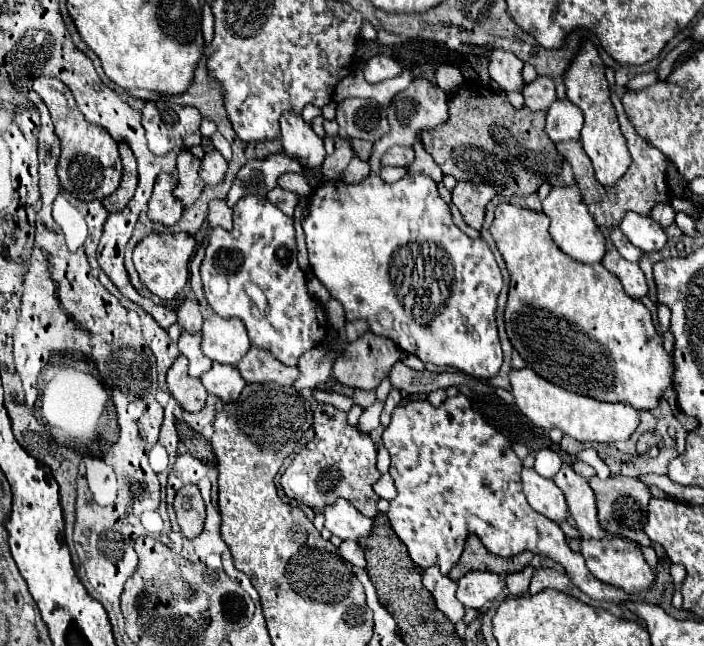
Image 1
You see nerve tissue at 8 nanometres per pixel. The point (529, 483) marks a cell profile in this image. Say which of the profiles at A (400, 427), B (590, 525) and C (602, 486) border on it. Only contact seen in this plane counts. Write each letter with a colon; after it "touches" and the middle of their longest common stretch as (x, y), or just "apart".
A: touches (529, 503)
B: touches (562, 494)
C: apart

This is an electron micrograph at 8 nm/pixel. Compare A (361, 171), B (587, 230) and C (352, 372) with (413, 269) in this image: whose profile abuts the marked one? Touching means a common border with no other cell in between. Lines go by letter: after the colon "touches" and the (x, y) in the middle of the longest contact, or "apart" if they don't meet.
A: touches (356, 182)
B: apart
C: touches (387, 338)

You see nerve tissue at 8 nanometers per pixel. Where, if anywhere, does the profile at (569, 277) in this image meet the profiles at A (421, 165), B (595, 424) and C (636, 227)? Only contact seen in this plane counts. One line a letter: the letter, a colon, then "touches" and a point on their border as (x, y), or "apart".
A: apart
B: touches (578, 393)
C: apart

